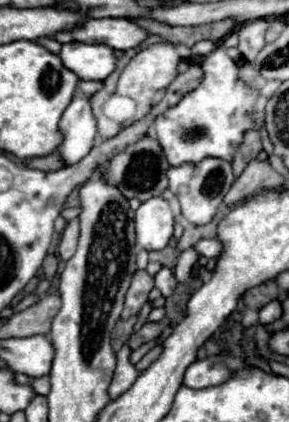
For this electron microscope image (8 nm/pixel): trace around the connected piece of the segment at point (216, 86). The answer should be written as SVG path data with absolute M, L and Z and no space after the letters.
M218 46L204 58L202 70L204 78L198 88L184 94L176 106L170 106L162 116L154 120L158 142L170 166L198 162L206 156L232 160L234 148L238 148L238 144L242 142L244 132L254 128L250 112L258 98L258 92L248 88L238 78L238 64L226 56L226 50L222 46Z

